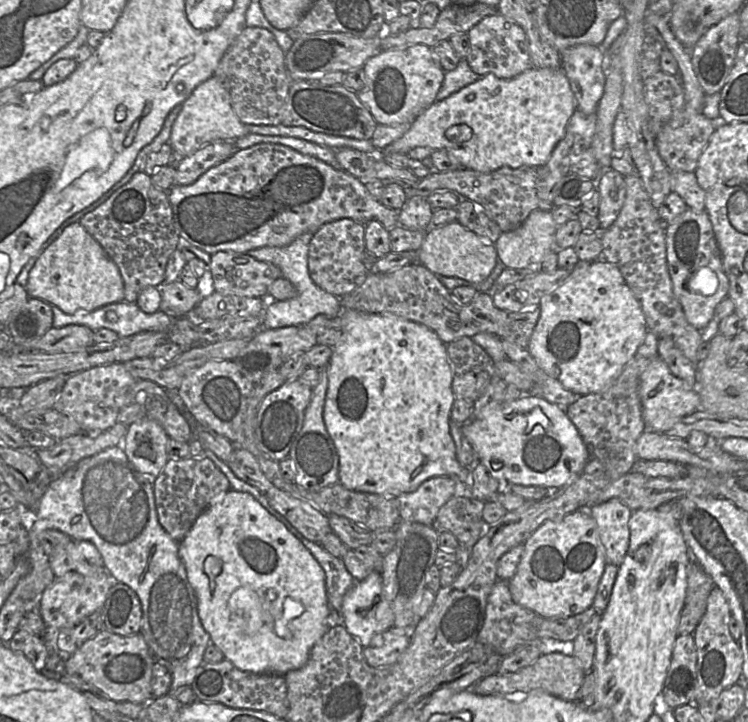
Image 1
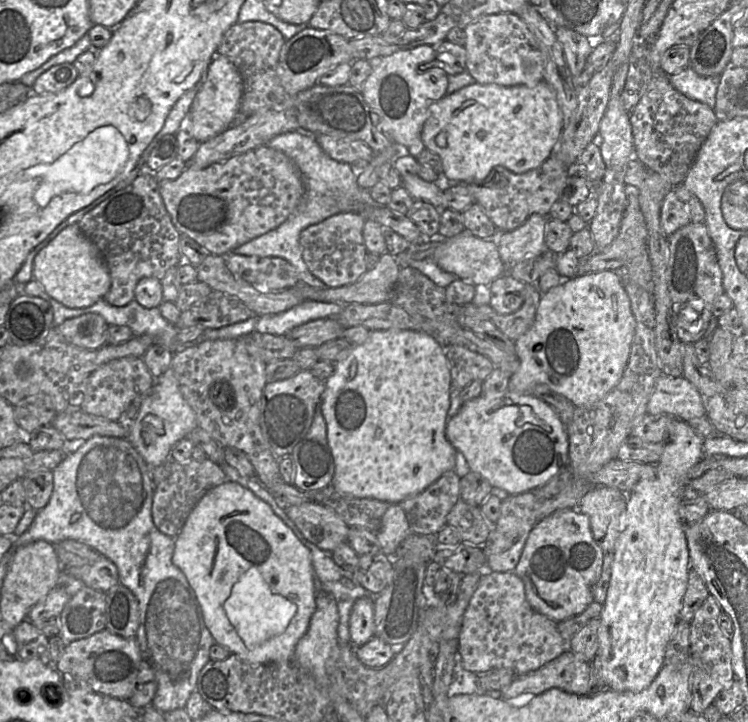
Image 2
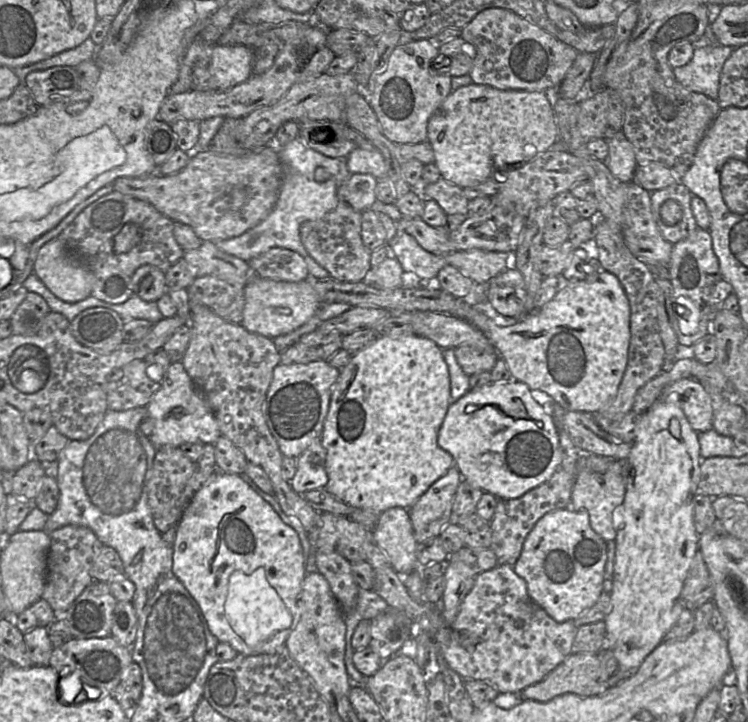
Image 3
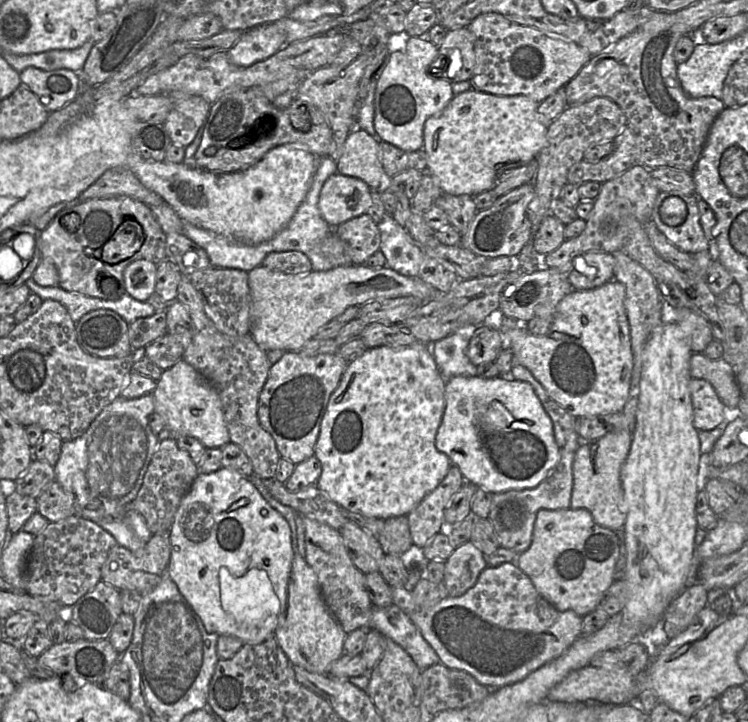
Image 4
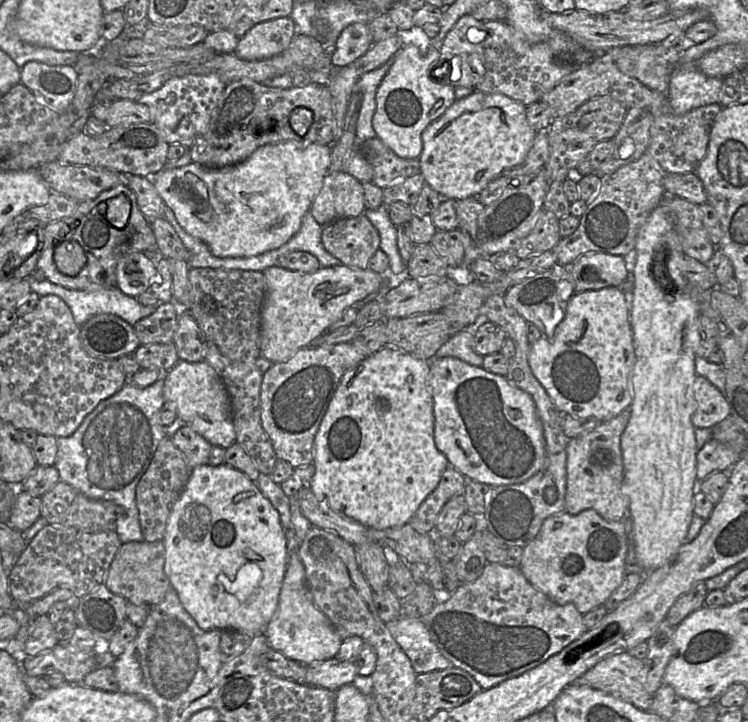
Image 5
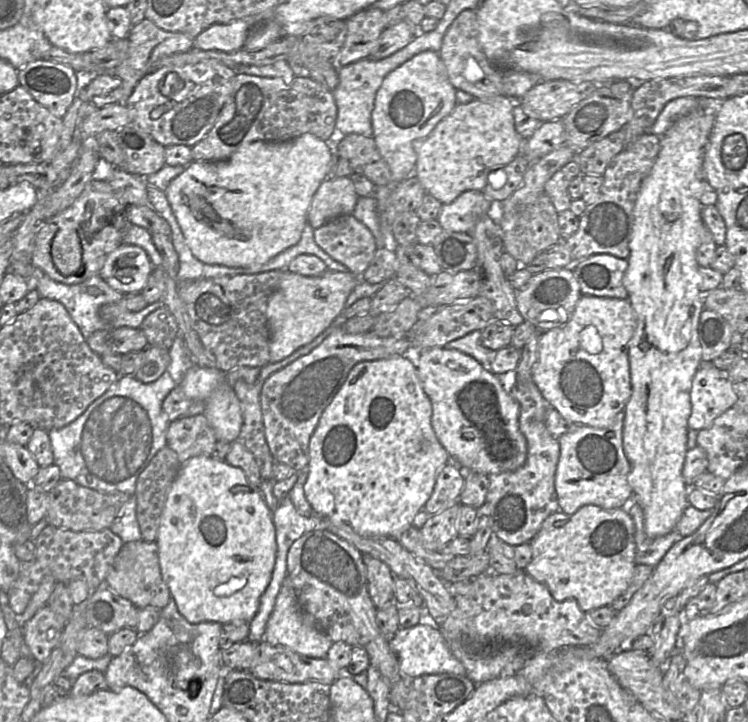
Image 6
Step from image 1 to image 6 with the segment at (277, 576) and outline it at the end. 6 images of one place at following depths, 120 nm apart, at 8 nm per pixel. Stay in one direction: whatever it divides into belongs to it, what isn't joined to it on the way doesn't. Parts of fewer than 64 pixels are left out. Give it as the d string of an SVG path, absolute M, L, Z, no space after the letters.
M195 456L183 463L173 481L166 503L161 513L156 543L159 548L159 563L164 582L175 600L178 611L191 624L218 622L226 624L232 621L250 621L259 609L260 598L268 587L276 561L277 543L273 522L273 513L265 502L260 488L251 484L244 471L228 464L225 460L216 460L212 456Z

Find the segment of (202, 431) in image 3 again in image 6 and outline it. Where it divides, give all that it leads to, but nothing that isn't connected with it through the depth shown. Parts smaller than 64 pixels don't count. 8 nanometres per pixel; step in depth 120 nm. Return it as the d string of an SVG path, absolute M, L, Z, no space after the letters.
M194 364L186 371L183 380L177 386L189 399L204 404L203 414L212 427L217 440L232 443L239 437L243 415L240 401L233 388L228 384L226 373L218 368L206 368Z

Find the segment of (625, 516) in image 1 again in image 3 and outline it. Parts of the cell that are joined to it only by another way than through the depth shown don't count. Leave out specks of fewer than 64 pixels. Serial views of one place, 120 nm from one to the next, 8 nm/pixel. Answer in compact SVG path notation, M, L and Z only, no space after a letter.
M615 460L605 472L579 470L575 476L570 508L579 511L587 510L591 528L606 542L615 540L616 529L613 525L613 513L625 497L626 461Z

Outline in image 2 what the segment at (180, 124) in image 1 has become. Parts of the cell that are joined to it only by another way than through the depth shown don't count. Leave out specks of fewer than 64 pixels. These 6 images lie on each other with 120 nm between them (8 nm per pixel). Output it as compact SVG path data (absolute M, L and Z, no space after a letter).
M216 54L204 73L203 82L193 99L184 128L200 143L223 133L234 124L242 93L243 80L238 69L226 56Z

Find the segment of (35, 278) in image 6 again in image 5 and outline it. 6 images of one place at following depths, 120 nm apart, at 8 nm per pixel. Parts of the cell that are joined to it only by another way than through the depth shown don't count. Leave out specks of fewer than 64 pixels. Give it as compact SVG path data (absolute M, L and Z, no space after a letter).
M31 275L27 280L31 290L40 297L56 295L61 298L71 310L74 321L79 327L83 326L92 317L100 314L115 315L131 326L134 326L139 320L151 315L158 308L156 305L144 306L140 304L136 298L124 294L117 287L94 291L71 290L54 284L48 280L38 281L33 275Z

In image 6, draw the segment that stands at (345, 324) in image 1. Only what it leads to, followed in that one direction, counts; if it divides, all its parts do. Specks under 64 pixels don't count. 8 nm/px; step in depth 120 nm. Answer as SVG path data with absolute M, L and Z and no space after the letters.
M394 355L385 359L363 361L350 370L343 385L322 413L309 442L309 475L304 485L305 496L315 514L334 524L345 524L354 532L366 537L397 538L421 515L430 498L441 469L450 456L437 439L431 425L432 405L418 378L414 355Z

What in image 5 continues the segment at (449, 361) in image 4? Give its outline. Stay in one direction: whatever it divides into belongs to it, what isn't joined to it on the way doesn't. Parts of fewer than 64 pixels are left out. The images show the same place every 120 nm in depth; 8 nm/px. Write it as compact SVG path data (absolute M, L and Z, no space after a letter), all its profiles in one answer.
M463 329L451 337L433 358L454 357L472 366L482 367L484 356L475 351L473 329Z

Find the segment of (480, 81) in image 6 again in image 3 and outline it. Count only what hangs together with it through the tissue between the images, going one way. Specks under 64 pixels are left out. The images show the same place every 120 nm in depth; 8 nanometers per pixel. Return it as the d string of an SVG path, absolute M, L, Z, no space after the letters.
M461 36L452 38L439 45L439 54L449 57L451 63L448 67L437 69L439 73L448 74L451 77L459 77L470 73L476 49L467 43Z

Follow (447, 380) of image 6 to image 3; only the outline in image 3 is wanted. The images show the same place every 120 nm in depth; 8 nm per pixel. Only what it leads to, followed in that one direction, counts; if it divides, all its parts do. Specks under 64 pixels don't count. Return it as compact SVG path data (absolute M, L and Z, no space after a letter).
M490 382L477 390L469 390L449 405L438 432L438 445L452 455L454 466L473 487L498 499L519 498L550 479L562 462L559 431L548 409L549 403L552 402L547 398L535 398L524 382Z

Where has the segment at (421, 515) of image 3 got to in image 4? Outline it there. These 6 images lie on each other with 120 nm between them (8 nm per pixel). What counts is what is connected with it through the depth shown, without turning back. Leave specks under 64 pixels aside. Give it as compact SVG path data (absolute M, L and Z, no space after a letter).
M451 466L442 482L407 515L414 545L423 548L436 534L447 529L444 510L465 482L460 469Z

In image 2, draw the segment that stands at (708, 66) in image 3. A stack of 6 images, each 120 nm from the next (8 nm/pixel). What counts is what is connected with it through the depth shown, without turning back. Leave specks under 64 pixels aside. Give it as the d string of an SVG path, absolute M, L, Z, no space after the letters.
M687 66L669 77L677 91L690 99L707 104L715 111L720 76L700 76Z

